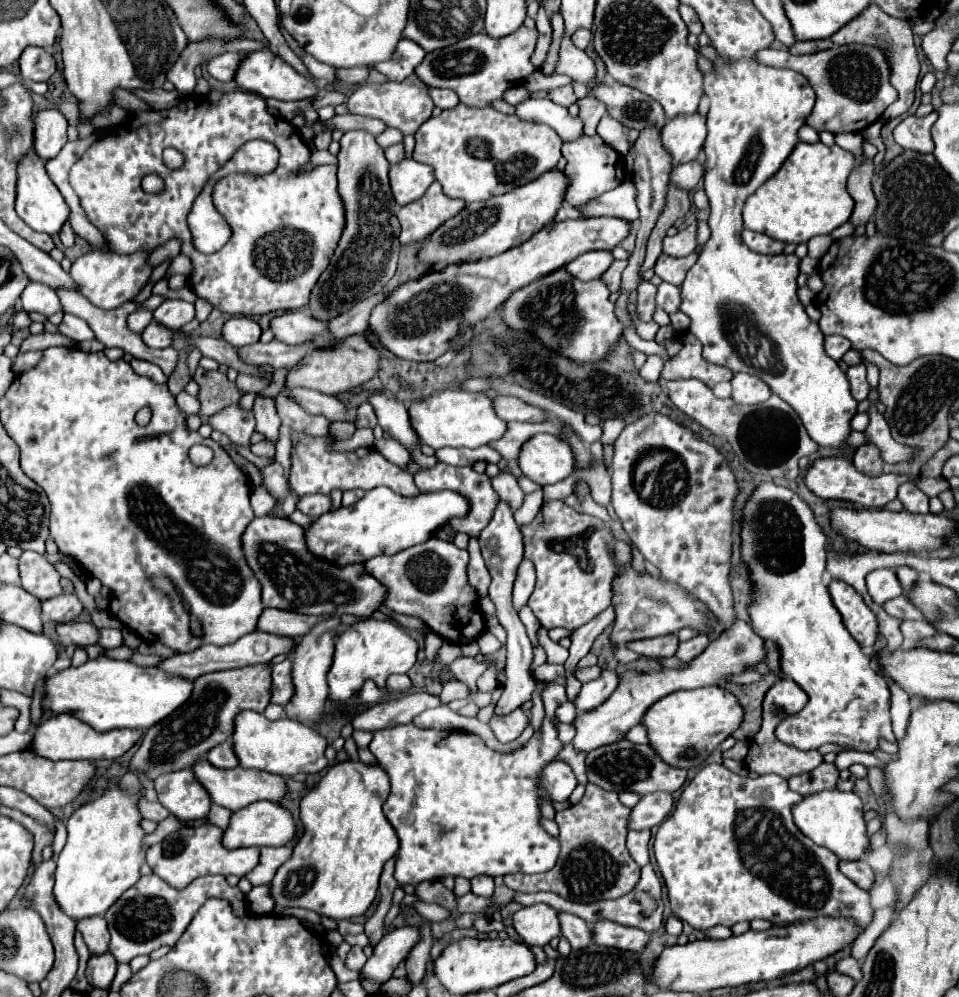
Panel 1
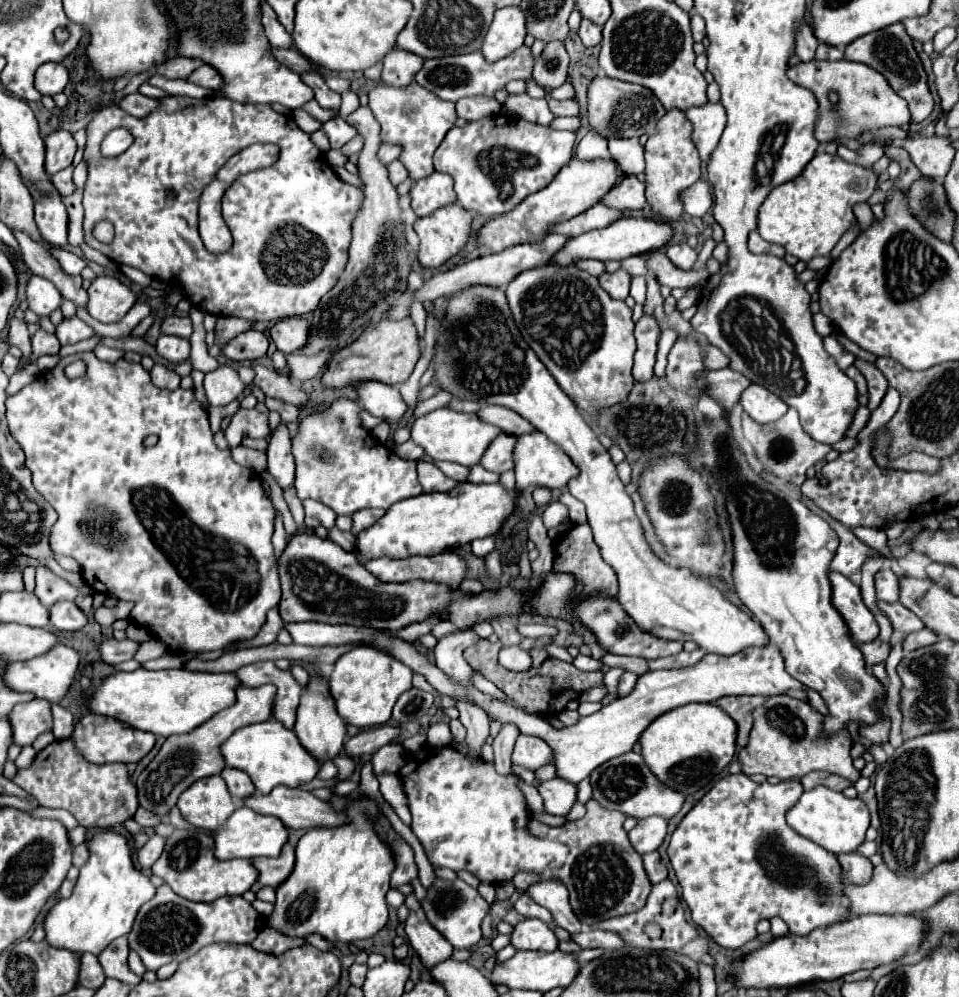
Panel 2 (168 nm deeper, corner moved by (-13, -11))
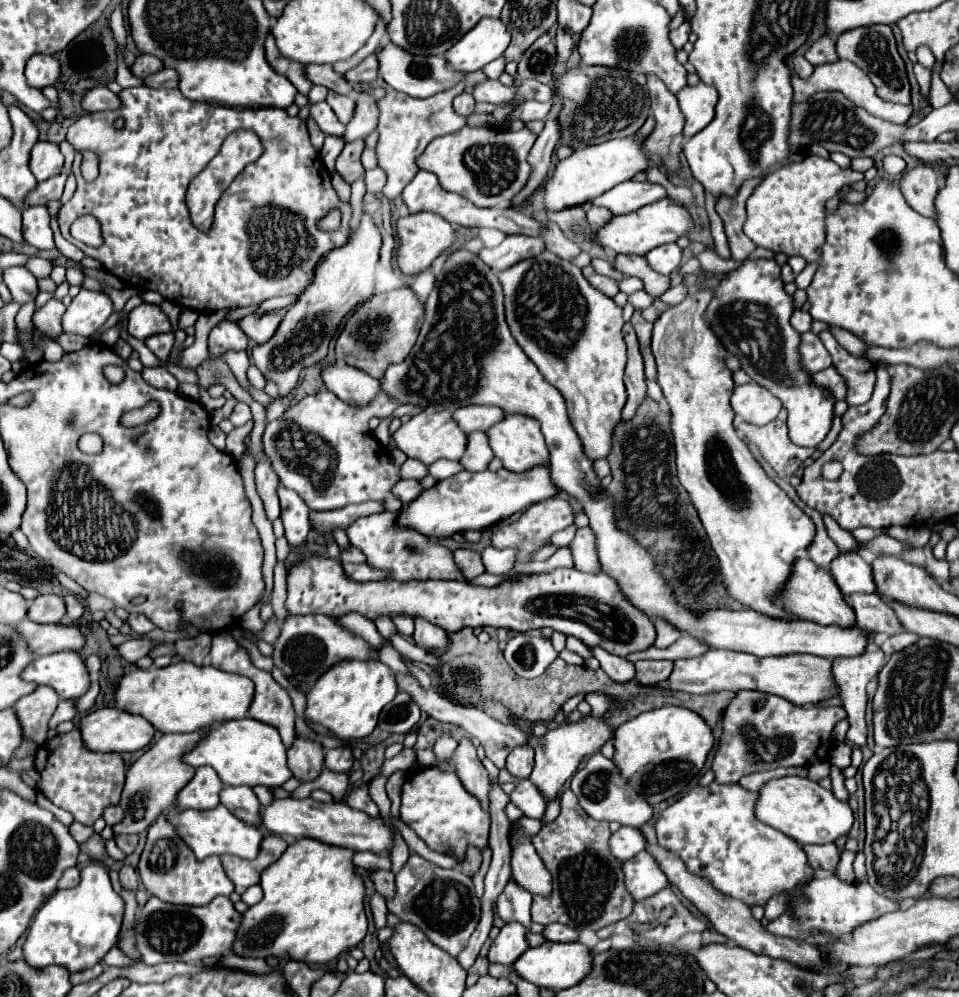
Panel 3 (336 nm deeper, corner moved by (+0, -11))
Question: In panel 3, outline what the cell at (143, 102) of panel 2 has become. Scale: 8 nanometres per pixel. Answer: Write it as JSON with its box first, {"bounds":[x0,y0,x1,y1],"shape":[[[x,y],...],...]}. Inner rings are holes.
{"bounds":[82,87,120,113],"shape":[[[96,87],[90,89],[84,99],[82,99],[82,109],[86,113],[94,111],[106,111],[106,109],[116,109],[120,107],[120,99],[116,93],[112,93],[108,87]]]}

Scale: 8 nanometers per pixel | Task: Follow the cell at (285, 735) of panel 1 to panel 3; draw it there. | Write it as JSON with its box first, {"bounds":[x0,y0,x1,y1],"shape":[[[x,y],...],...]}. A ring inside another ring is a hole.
{"bounds":[182,717,292,787],"shape":[[[252,717],[230,719],[208,727],[206,735],[196,743],[196,747],[184,753],[182,761],[188,763],[190,767],[210,765],[218,773],[220,781],[232,787],[236,785],[280,787],[284,781],[292,777],[286,765],[286,747],[280,739],[280,733],[274,727],[260,723]]]}

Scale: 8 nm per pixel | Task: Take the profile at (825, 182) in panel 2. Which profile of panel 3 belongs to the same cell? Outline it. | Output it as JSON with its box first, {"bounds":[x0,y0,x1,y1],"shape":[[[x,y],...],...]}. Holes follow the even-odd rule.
{"bounds":[744,155,864,263],"shape":[[[808,155],[802,163],[786,163],[764,177],[764,181],[754,189],[746,203],[748,219],[744,223],[744,233],[764,249],[774,253],[784,253],[788,257],[800,255],[806,263],[820,259],[820,247],[824,243],[824,203],[834,197],[840,189],[854,181],[864,179],[864,173],[854,169],[842,169],[830,159],[818,155]]]}

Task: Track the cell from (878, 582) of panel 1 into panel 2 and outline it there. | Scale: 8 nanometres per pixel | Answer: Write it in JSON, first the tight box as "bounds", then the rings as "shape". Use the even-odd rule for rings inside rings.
{"bounds":[875,567,899,603],"shape":[[[885,567],[875,575],[875,591],[877,599],[885,603],[897,603],[899,601],[899,579],[897,575]]]}

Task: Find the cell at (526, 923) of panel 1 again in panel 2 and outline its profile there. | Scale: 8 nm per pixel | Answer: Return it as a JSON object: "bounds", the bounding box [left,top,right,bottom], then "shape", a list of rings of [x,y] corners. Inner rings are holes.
{"bounds":[511,919,559,951],"shape":[[[525,919],[511,933],[511,945],[515,949],[531,949],[531,951],[555,951],[559,947],[559,939],[555,937],[553,927],[543,923],[541,919]]]}

